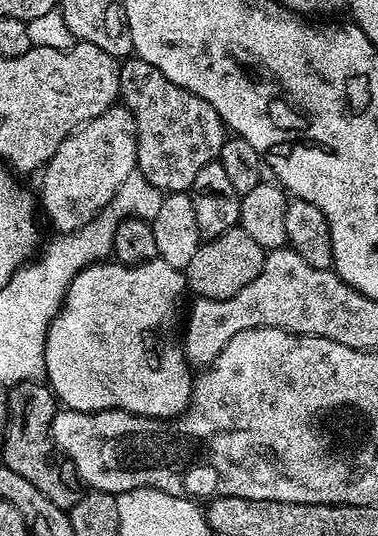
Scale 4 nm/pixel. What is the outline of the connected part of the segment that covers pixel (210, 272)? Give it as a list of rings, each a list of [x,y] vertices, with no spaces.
[[[236,225],[215,239],[200,242],[197,253],[193,253],[193,261],[189,261],[185,269],[186,286],[190,290],[192,287],[201,299],[228,299],[241,293],[241,289],[261,273],[264,258],[263,247],[257,245],[243,227]]]

